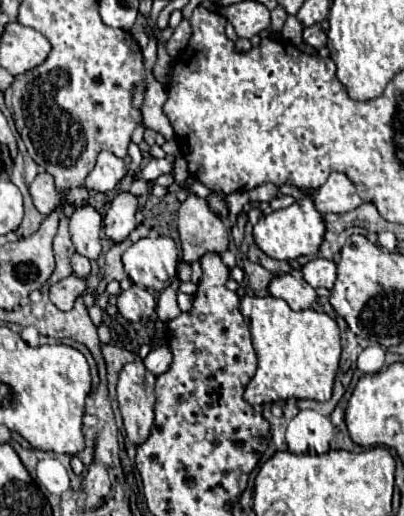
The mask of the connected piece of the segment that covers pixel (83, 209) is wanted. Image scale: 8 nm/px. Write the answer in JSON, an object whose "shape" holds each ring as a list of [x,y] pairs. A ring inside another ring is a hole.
{"shape":[[[86,202],[86,206],[78,206],[70,216],[70,236],[76,246],[76,252],[98,260],[100,256],[100,230],[102,230],[102,216],[100,212]]]}

